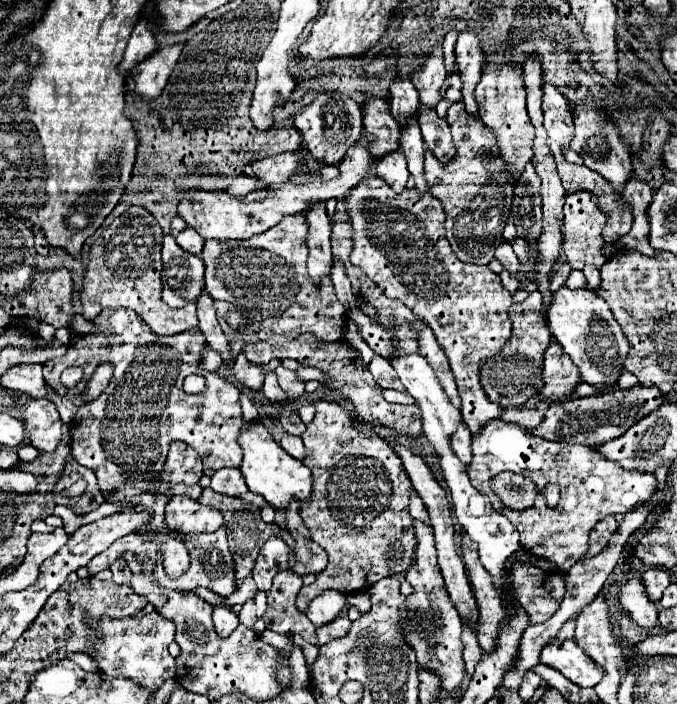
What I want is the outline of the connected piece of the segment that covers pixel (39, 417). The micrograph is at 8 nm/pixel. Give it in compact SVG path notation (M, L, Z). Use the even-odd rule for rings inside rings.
M28 397L22 403L22 413L30 445L34 445L38 451L56 449L56 443L60 443L62 433L62 421L56 405L44 397L42 399Z

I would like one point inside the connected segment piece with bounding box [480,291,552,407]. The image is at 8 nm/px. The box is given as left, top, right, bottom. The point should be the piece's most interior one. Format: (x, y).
(519, 365)

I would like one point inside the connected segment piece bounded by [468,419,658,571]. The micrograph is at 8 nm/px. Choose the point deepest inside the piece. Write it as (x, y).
(592, 488)

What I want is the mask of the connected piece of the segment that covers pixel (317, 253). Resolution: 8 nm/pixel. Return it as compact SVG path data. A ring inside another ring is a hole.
M314 203L304 211L304 217L308 221L308 237L306 245L310 249L308 253L308 275L316 285L324 277L330 277L332 271L332 247L330 247L330 231L332 223L326 213L324 203Z

